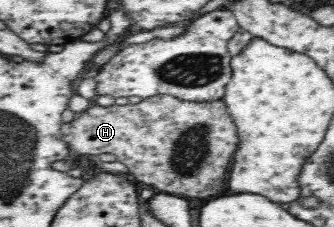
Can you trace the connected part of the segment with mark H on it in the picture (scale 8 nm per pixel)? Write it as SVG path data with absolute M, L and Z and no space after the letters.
M157 95L137 104L102 107L90 104L60 128L61 139L77 154L98 155L122 162L135 178L157 192L189 198L207 198L227 186L227 174L239 148L239 134L223 100L187 102L171 95Z

